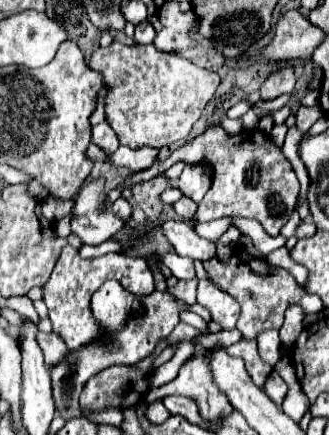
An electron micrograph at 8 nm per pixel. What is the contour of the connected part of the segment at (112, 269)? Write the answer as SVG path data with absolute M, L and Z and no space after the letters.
M71 245L61 251L49 281L43 285L43 301L49 309L49 319L53 323L53 331L65 339L69 349L77 351L93 341L103 341L107 337L105 329L91 315L91 295L107 279L115 279L115 281L123 283L123 287L127 291L131 291L133 295L149 295L155 289L153 275L149 271L145 259L139 259L129 253L127 255L109 253L103 257L95 257L95 259L81 259L79 251L73 249Z

